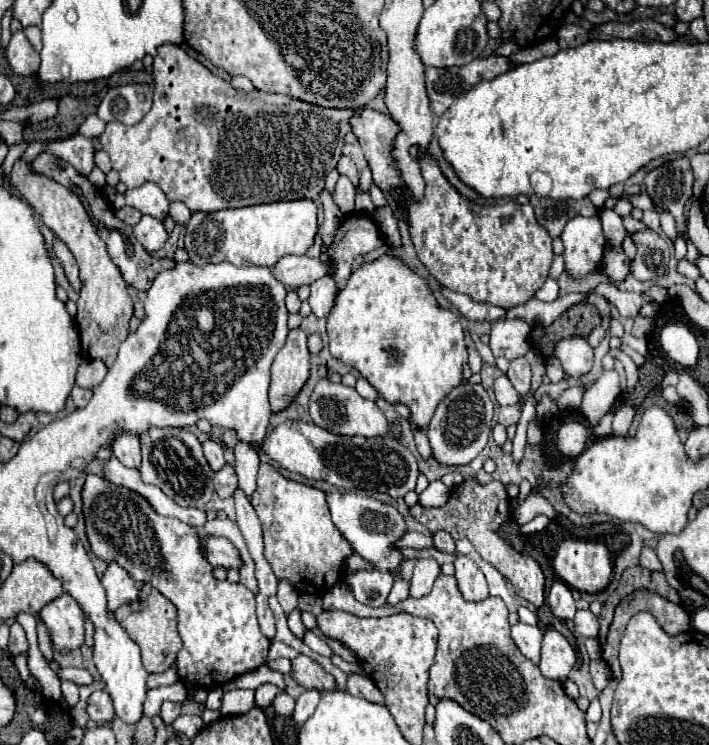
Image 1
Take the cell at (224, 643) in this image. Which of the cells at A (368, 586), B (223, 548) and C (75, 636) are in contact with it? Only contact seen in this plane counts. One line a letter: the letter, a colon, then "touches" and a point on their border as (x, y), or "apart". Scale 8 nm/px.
A: apart
B: touches (204, 555)
C: apart

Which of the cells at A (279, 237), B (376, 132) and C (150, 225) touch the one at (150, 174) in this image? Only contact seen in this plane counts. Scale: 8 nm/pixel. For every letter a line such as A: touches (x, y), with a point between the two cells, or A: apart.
A: touches (255, 204)
B: touches (348, 121)
C: apart

